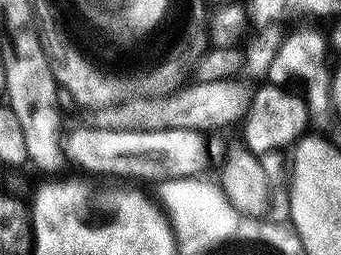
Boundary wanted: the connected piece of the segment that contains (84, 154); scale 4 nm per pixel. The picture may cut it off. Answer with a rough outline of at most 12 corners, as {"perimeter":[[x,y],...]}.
{"perimeter":[[80,123],[62,157],[84,175],[159,183],[203,174],[199,129]]}

